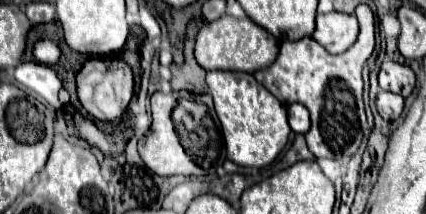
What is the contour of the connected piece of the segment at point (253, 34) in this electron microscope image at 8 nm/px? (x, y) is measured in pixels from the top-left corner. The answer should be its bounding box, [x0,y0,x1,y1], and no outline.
[195,16,279,72]

